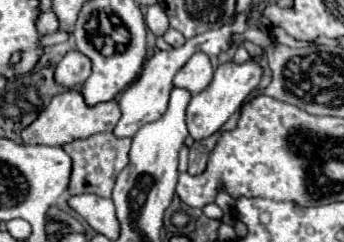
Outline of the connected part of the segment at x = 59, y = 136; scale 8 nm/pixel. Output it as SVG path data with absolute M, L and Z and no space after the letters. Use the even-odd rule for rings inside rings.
M66 89L58 95L54 95L50 105L38 115L38 119L22 131L22 141L60 147L60 145L70 143L70 141L80 139L80 137L86 139L86 137L100 133L100 131L112 131L116 127L120 115L122 113L120 113L120 107L116 101L106 101L106 103L98 103L98 105L90 107L90 105L86 105L80 89Z

